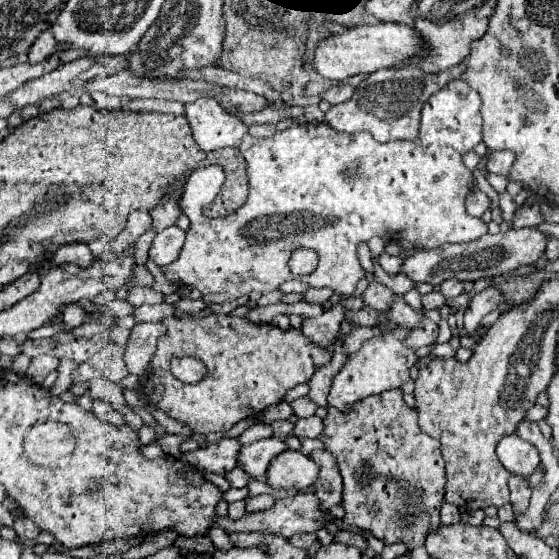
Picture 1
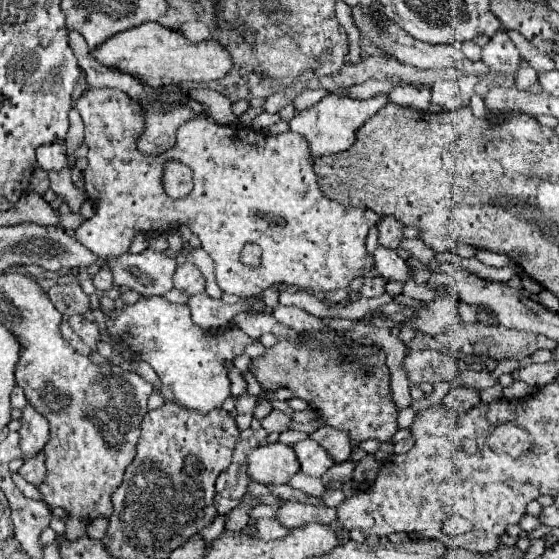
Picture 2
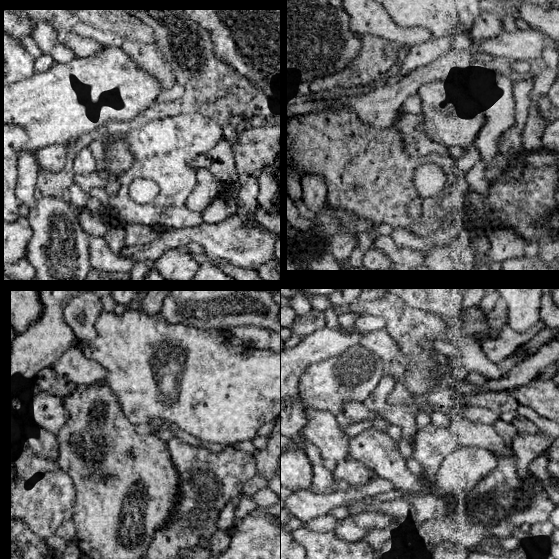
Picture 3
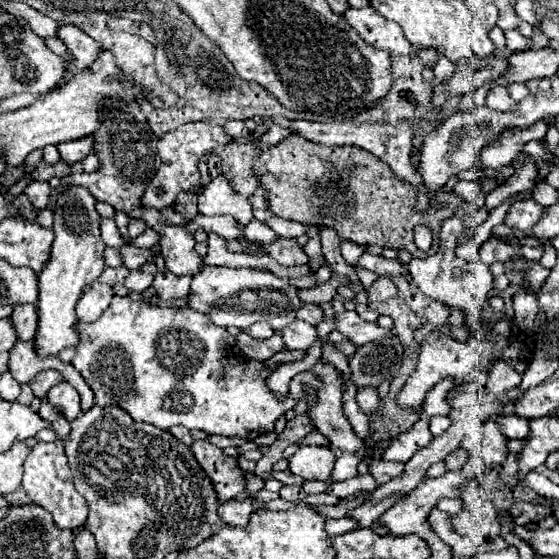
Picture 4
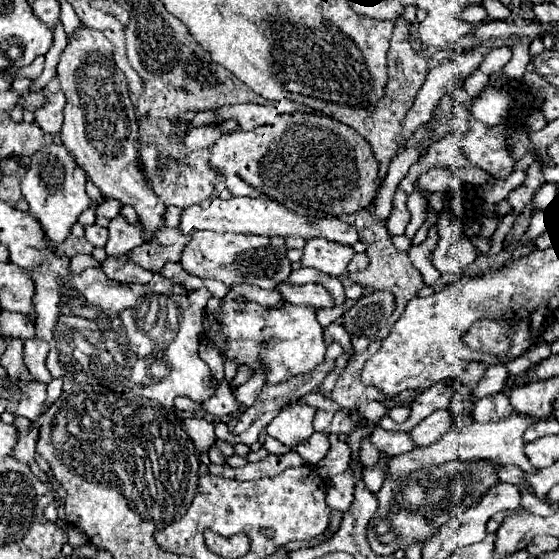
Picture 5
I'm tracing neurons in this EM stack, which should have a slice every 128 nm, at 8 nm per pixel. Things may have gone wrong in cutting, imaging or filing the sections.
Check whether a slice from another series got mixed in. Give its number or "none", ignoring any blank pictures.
none

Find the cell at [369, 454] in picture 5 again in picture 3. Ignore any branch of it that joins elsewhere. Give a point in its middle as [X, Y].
[321, 524]

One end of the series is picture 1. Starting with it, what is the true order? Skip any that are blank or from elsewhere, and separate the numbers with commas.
1, 2, 3, 4, 5

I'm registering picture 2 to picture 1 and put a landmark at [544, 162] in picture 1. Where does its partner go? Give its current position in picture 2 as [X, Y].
[14, 162]

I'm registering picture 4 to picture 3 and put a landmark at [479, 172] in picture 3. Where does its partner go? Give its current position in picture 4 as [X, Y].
[494, 193]

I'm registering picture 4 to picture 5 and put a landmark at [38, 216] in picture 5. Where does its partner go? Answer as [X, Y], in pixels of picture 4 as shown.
[63, 240]

